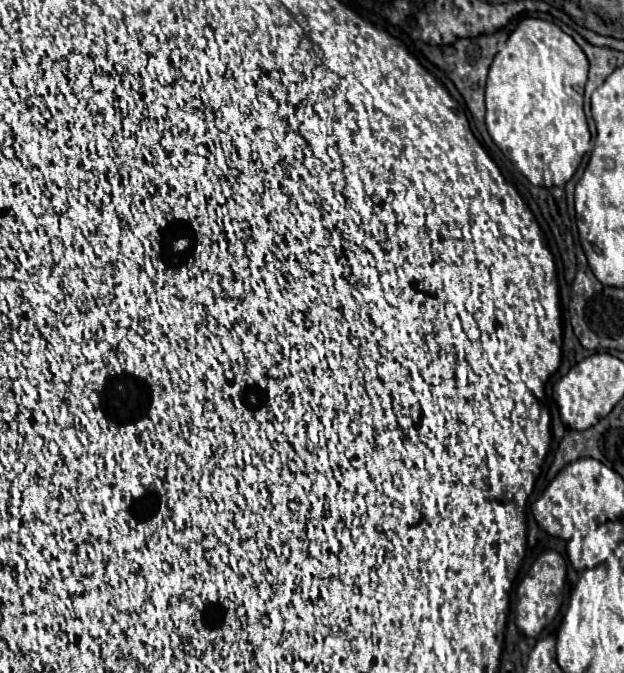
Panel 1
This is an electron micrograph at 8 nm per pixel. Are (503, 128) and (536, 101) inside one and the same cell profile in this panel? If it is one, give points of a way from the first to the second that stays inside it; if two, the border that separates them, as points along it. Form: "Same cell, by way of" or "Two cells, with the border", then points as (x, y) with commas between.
Same cell, by way of (517, 109)

